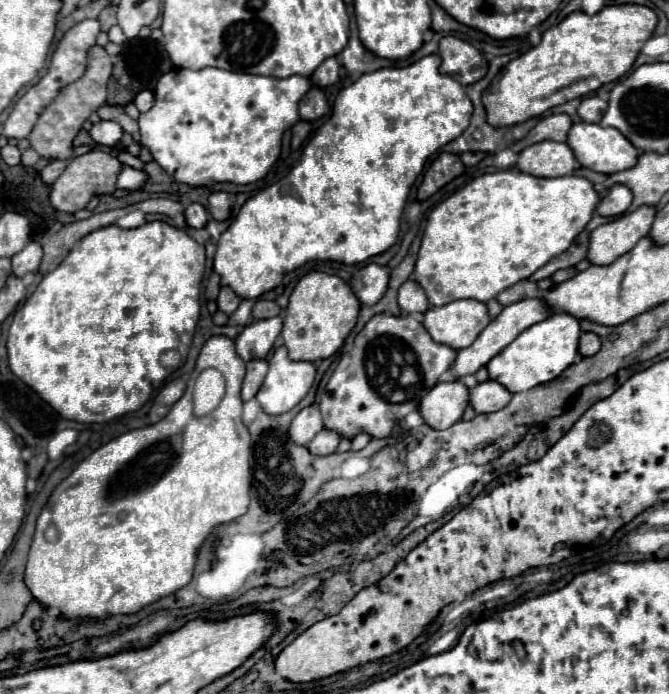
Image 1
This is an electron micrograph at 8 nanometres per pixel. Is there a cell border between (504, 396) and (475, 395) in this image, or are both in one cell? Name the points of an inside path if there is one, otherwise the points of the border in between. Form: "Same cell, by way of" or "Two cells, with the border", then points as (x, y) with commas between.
Same cell, by way of (498, 392)

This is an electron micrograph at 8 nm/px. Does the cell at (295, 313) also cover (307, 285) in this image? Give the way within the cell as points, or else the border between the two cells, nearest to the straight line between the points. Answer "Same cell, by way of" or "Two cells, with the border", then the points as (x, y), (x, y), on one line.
Same cell, by way of (300, 299)

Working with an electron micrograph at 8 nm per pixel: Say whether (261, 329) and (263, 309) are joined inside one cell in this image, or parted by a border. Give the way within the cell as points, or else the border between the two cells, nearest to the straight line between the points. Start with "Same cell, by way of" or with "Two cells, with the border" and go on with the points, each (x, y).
Two cells, with the border (255, 320), (265, 320), (268, 318), (275, 318), (276, 316), (282, 316)

